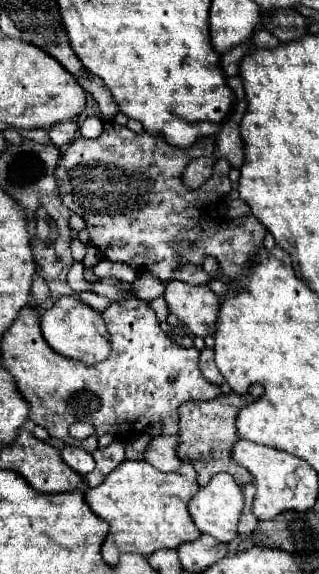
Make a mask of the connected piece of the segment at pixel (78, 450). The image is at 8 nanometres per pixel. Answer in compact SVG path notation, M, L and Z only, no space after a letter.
M64 447L62 449L62 459L76 471L76 473L90 473L94 469L94 459L88 451L82 447Z

